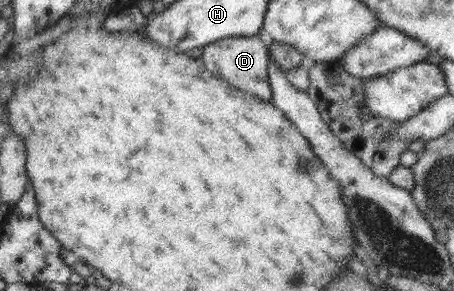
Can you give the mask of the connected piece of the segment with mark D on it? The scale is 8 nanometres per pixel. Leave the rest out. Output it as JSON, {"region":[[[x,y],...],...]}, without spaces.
{"region":[[[262,35],[218,39],[203,47],[201,63],[213,75],[227,80],[233,87],[252,93],[270,102],[272,91],[268,80],[268,62],[271,61],[268,41]]]}

